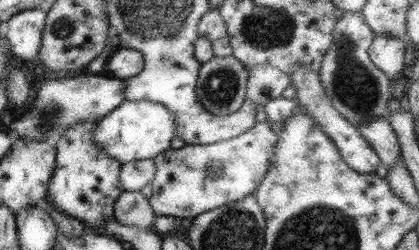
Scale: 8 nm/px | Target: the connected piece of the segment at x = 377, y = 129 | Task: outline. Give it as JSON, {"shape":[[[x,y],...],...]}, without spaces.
{"shape":[[[387,117],[356,128],[375,151],[383,166],[389,168],[400,159],[400,146]]]}

